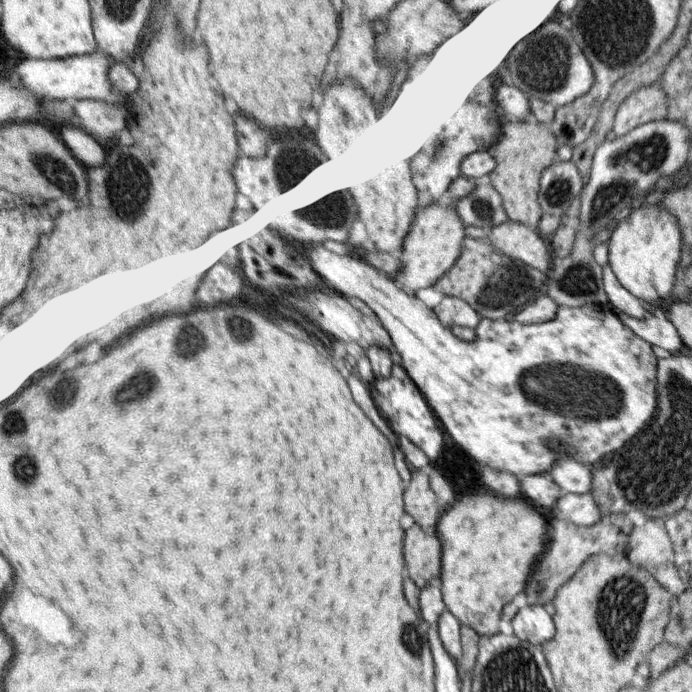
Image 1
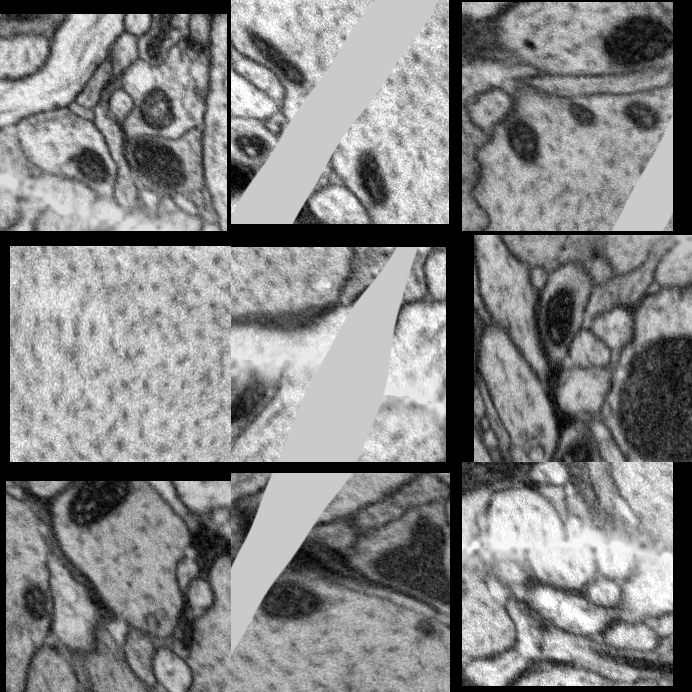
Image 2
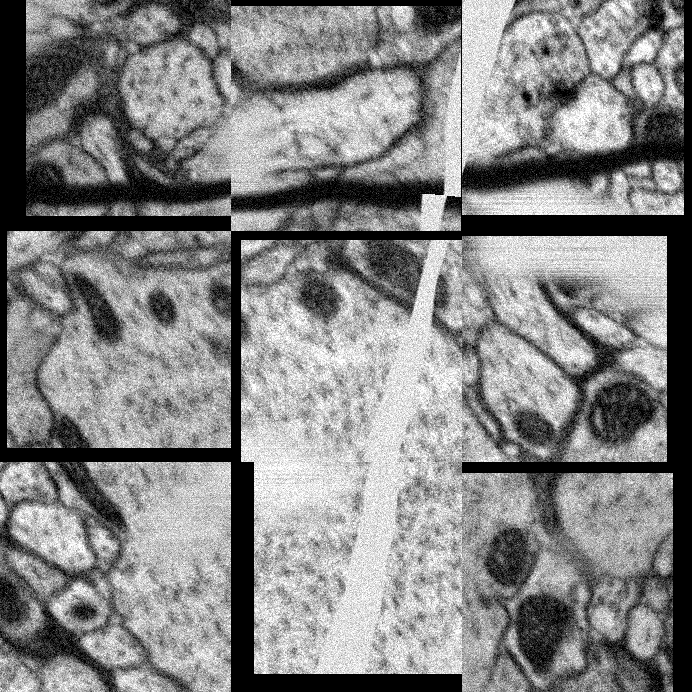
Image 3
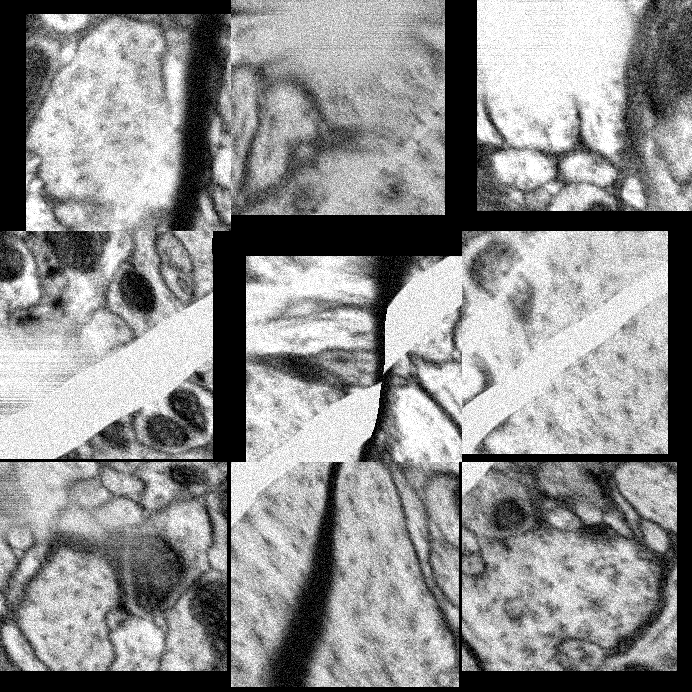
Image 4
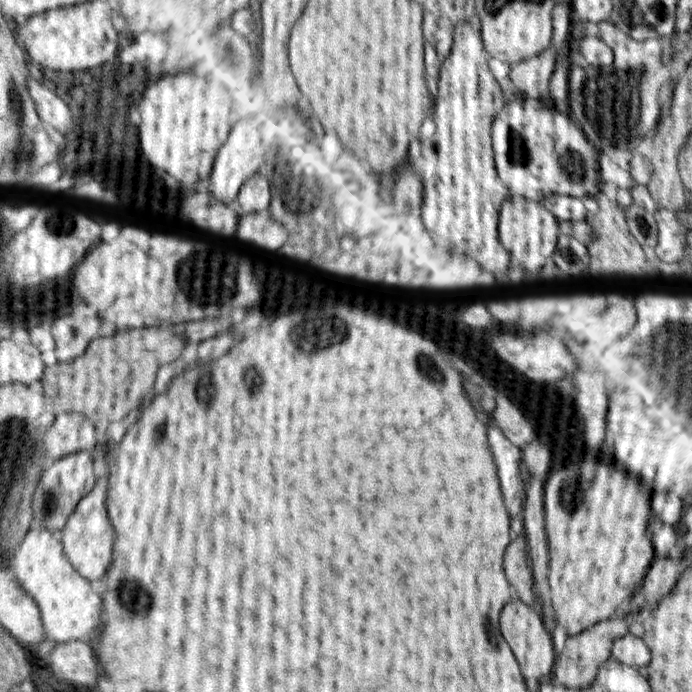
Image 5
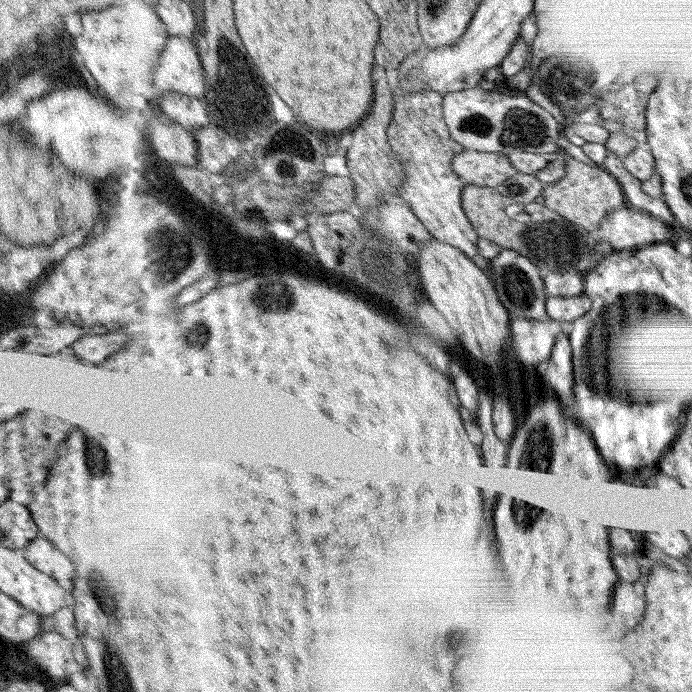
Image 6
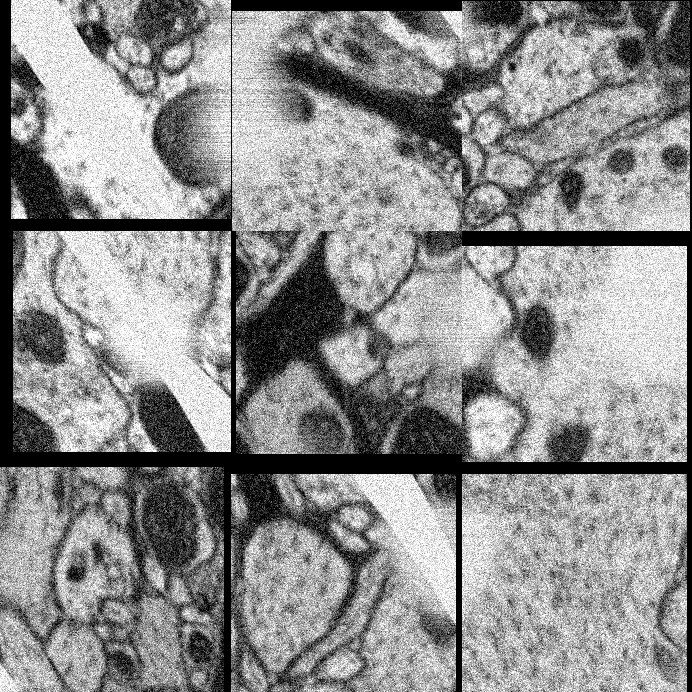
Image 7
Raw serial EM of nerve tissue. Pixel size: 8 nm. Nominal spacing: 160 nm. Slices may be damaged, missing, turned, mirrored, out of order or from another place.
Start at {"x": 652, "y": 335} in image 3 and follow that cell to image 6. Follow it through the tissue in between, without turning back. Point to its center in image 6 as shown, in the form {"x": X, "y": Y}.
{"x": 566, "y": 284}

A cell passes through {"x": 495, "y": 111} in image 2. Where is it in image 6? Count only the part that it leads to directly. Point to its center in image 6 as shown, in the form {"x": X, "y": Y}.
{"x": 95, "y": 349}

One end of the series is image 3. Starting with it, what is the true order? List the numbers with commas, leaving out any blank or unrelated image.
3, 2, 6, 5, 7, 1, 4

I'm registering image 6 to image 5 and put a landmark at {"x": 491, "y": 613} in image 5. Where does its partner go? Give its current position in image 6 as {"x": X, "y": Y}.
{"x": 440, "y": 651}

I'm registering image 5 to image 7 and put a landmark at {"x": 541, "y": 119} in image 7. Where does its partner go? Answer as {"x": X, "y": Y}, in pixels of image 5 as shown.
{"x": 115, "y": 361}

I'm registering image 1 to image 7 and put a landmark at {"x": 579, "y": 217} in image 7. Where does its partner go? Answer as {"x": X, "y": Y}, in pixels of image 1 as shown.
{"x": 47, "y": 457}

